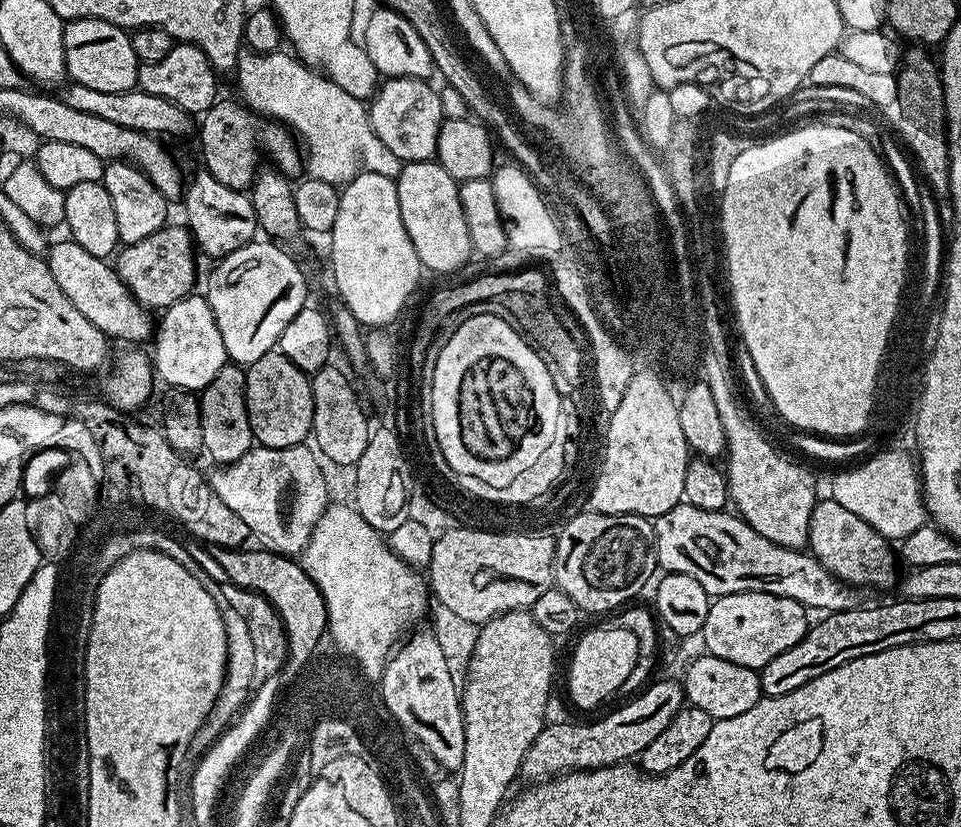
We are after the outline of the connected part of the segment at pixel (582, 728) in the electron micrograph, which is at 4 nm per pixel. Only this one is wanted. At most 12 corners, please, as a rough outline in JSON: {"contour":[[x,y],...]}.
{"contour":[[649,683],[593,724],[549,723],[520,767],[528,782],[631,761],[685,707]]}

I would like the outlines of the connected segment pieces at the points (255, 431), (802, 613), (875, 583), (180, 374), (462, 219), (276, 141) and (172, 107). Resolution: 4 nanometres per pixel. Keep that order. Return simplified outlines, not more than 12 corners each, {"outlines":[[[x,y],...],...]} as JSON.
{"outlines":[[[279,350],[246,368],[246,410],[261,448],[312,434],[309,373]],[[743,592],[708,605],[707,655],[762,669],[810,627],[794,598]],[[817,499],[807,547],[853,589],[897,587],[898,556],[862,518]],[[207,295],[163,309],[150,359],[169,389],[204,391],[229,363]],[[414,160],[395,177],[421,265],[458,271],[473,255],[458,181]],[[217,99],[199,117],[203,167],[248,192],[261,148],[289,178],[297,137],[279,122]],[[75,82],[66,106],[157,138],[193,135],[193,113],[139,90]]]}

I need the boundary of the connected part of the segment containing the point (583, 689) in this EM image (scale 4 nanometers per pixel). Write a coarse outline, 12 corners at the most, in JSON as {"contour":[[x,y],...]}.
{"contour":[[592,628],[576,644],[568,696],[596,708],[638,662],[630,630]]}

